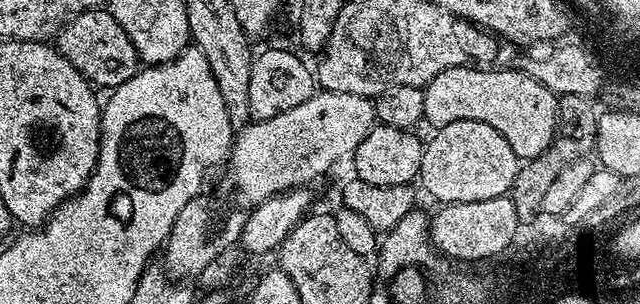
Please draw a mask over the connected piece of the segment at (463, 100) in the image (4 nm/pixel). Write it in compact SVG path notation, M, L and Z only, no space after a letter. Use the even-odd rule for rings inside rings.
M471 66L448 68L424 87L422 103L425 121L430 121L431 127L447 126L456 120L480 120L480 124L496 128L496 132L500 132L500 136L508 140L508 148L512 148L519 160L540 156L552 144L560 130L560 111L556 95L544 88L544 84L519 70L477 70Z

